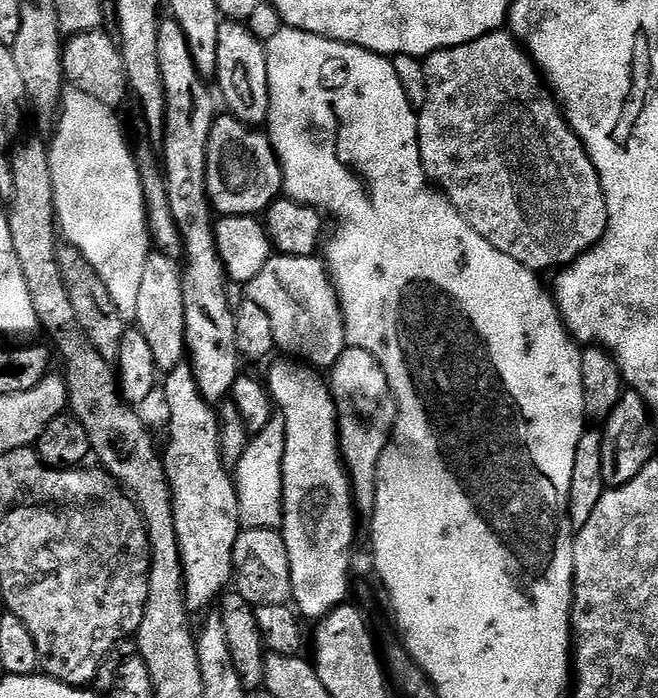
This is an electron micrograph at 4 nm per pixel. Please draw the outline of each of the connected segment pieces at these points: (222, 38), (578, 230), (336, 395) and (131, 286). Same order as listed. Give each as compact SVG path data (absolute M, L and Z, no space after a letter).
M225 19L218 30L218 66L214 83L220 87L227 115L238 122L264 126L270 114L268 85L268 50L265 41L248 29L247 23Z
M501 30L491 32L482 38L474 38L474 42L466 42L462 46L454 46L446 50L431 52L422 60L426 70L426 106L418 110L418 142L420 143L420 161L424 167L425 174L428 175L429 181L439 191L443 192L466 218L466 222L490 246L502 250L502 254L510 254L514 262L522 262L522 266L532 269L537 274L545 274L551 268L563 270L568 265L573 264L582 254L586 254L598 243L606 234L608 229L608 211L606 210L606 198L602 190L602 182L598 178L598 170L594 162L590 162L588 152L584 149L584 143L576 136L576 131L568 125L564 119L563 111L551 91L546 87L537 67L532 63L532 57L522 47L521 41L512 35L511 31Z
M358 346L345 347L330 370L330 387L336 413L340 416L340 454L352 481L352 498L357 513L370 514L374 510L378 462L382 458L382 450L386 450L392 427L396 425L396 399L392 397L392 387L382 366L371 352Z
M71 86L65 87L64 94L60 102L60 110L58 113L58 119L55 121L54 129L56 128L56 133L53 134L52 140L50 136L50 143L48 144L48 157L50 158L50 174L54 178L54 206L56 207L56 222L58 225L58 232L61 237L64 236L69 245L78 249L82 254L82 258L86 258L86 262L90 262L90 266L94 266L94 270L98 270L98 278L102 278L102 282L106 282L106 290L110 290L110 298L114 298L114 306L118 306L118 314L122 314L122 318L126 322L135 321L136 315L138 314L138 290L142 283L142 273L146 266L146 258L150 255L150 237L148 235L148 215L144 209L144 195L142 194L142 182L140 181L140 167L136 165L136 157L134 155L133 149L130 147L128 149L128 140L124 137L124 132L120 129L120 120L116 117L117 113L110 106L106 106L102 102L98 102L98 98L90 98L90 94L82 94L82 90L73 88Z

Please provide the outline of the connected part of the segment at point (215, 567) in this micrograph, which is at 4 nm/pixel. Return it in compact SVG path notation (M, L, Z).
M181 362L167 372L162 380L162 392L163 388L164 400L168 403L168 449L165 447L162 455L174 502L174 526L178 530L178 546L184 567L184 597L188 599L189 609L207 609L207 604L212 599L213 603L229 587L228 579L231 581L234 576L232 555L235 540L242 529L236 481L233 473L223 465L217 409L202 398L198 382L194 382L191 363Z

